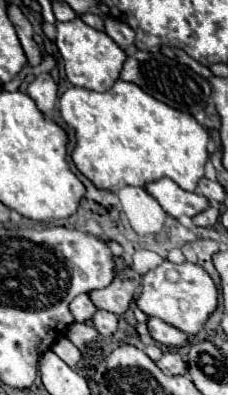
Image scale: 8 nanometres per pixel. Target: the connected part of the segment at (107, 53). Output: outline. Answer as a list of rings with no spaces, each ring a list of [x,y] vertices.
[[[73,19],[67,23],[55,21],[53,25],[57,31],[55,45],[61,53],[67,79],[75,87],[93,89],[93,91],[109,91],[113,87],[113,83],[119,79],[121,67],[127,59],[127,55],[119,49],[119,45],[109,35],[85,25],[81,19]]]

